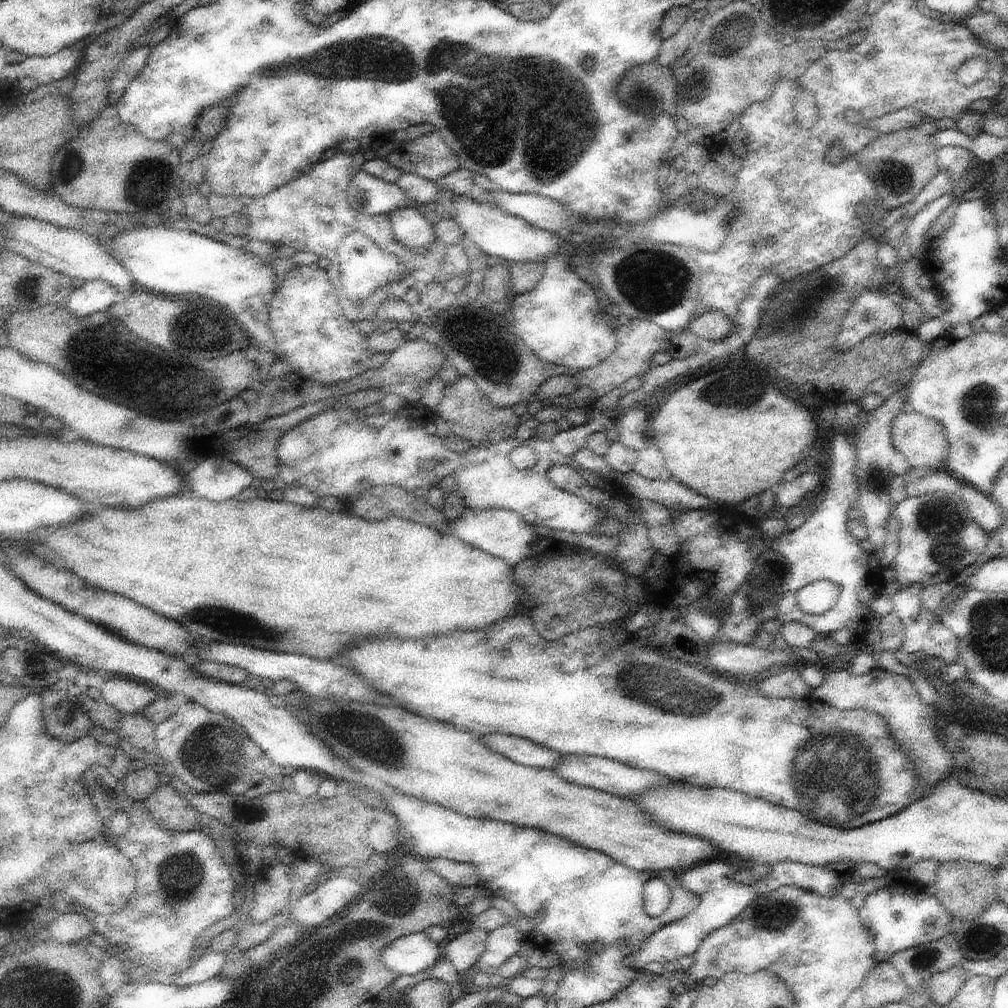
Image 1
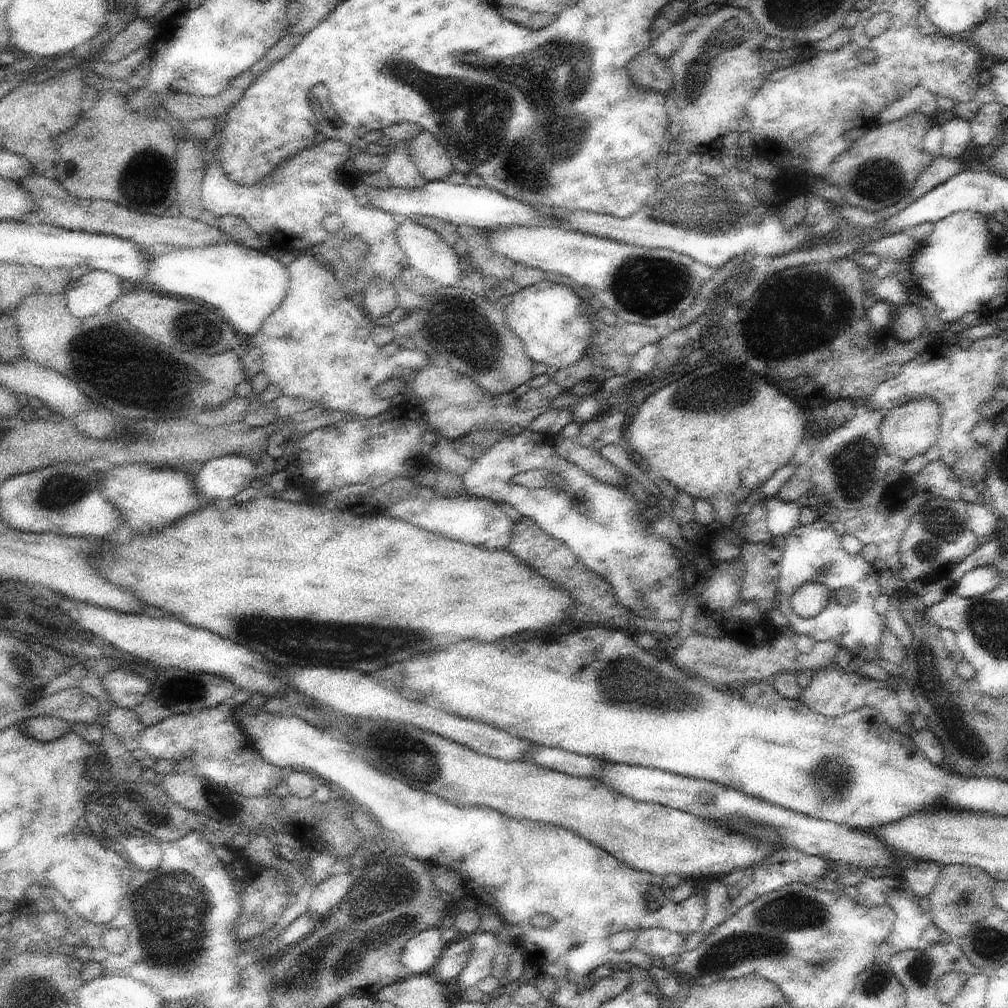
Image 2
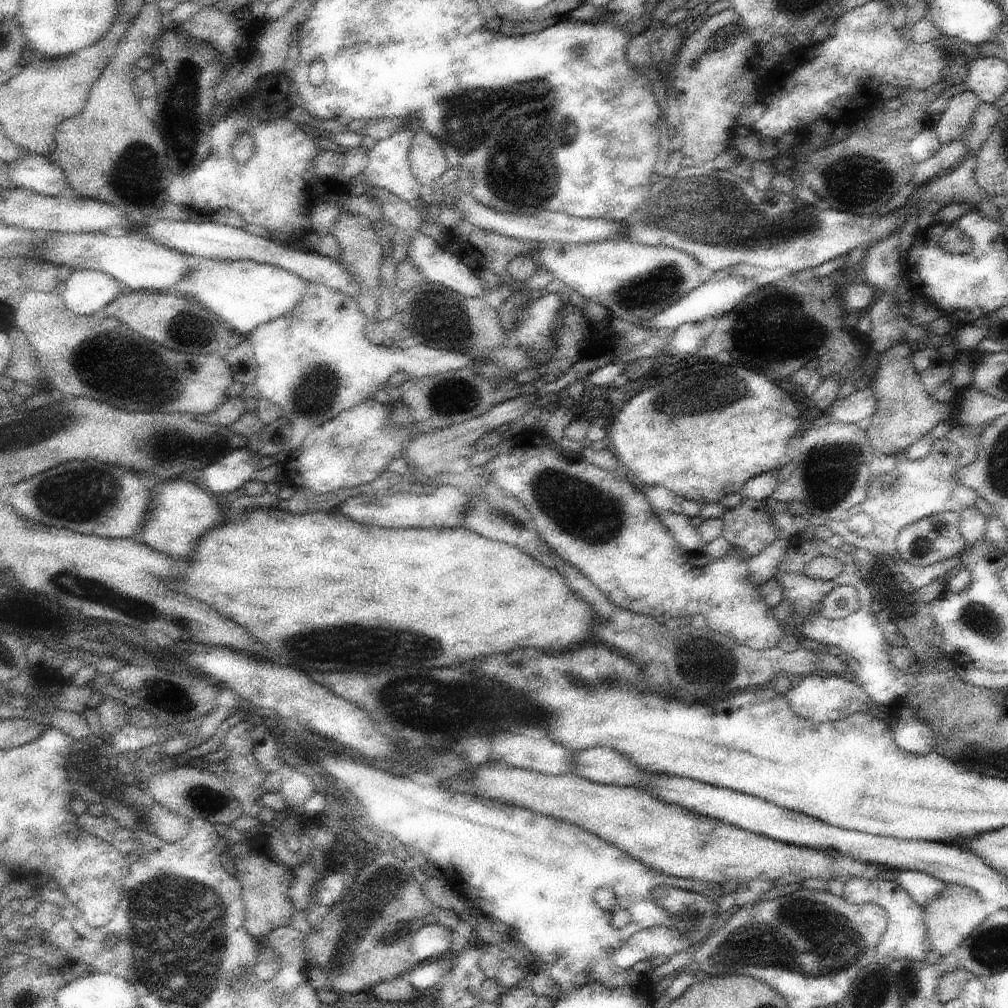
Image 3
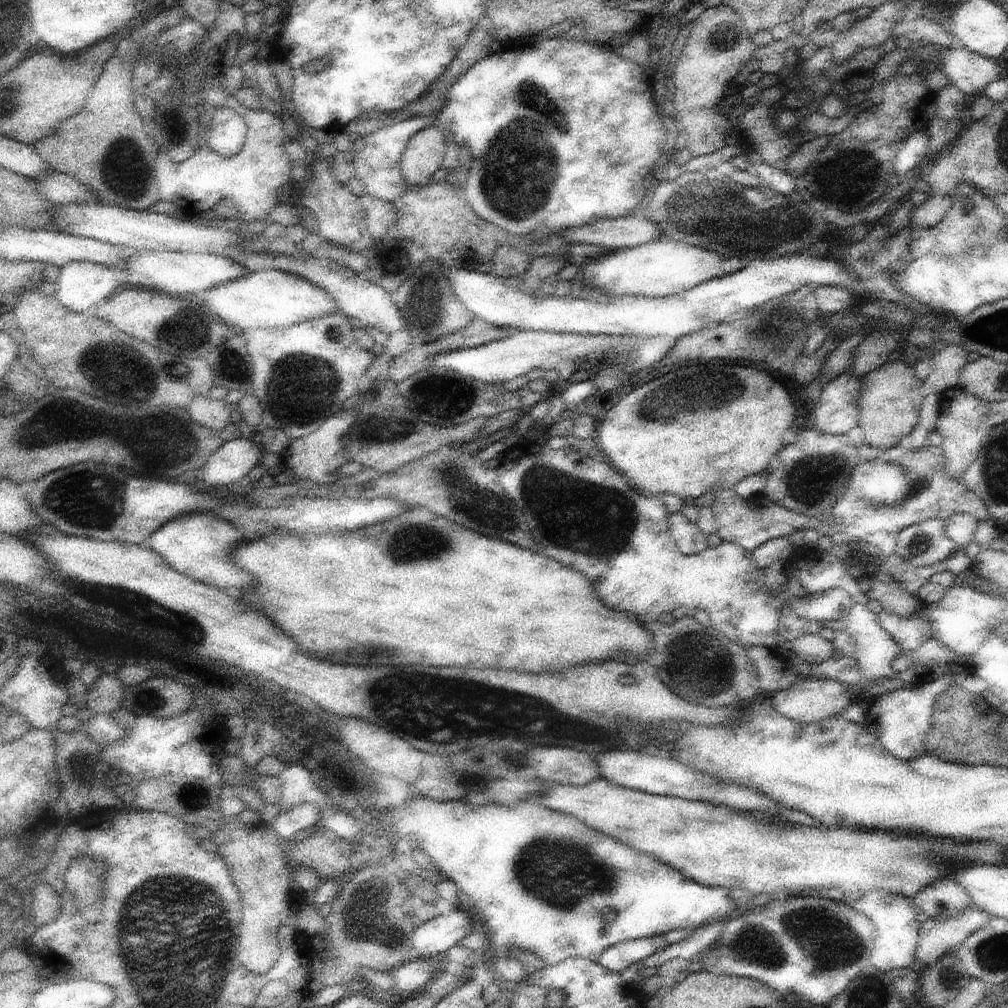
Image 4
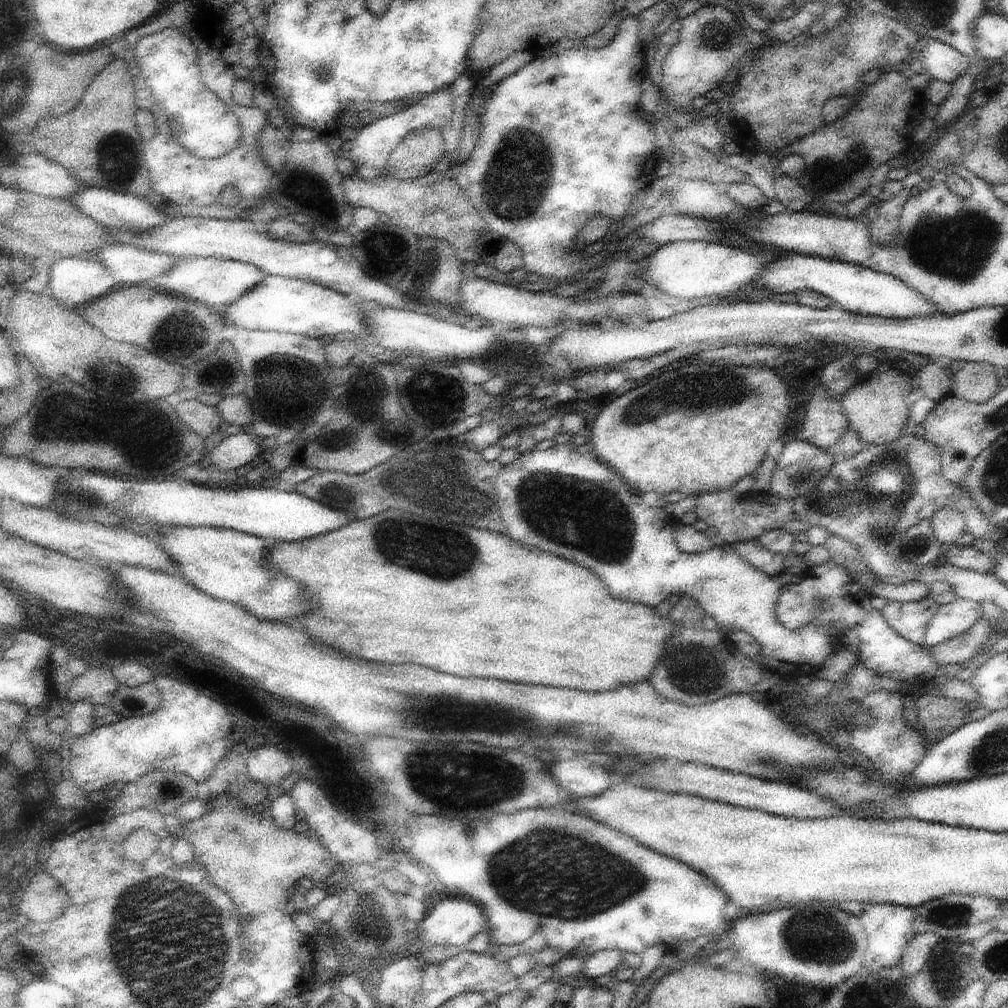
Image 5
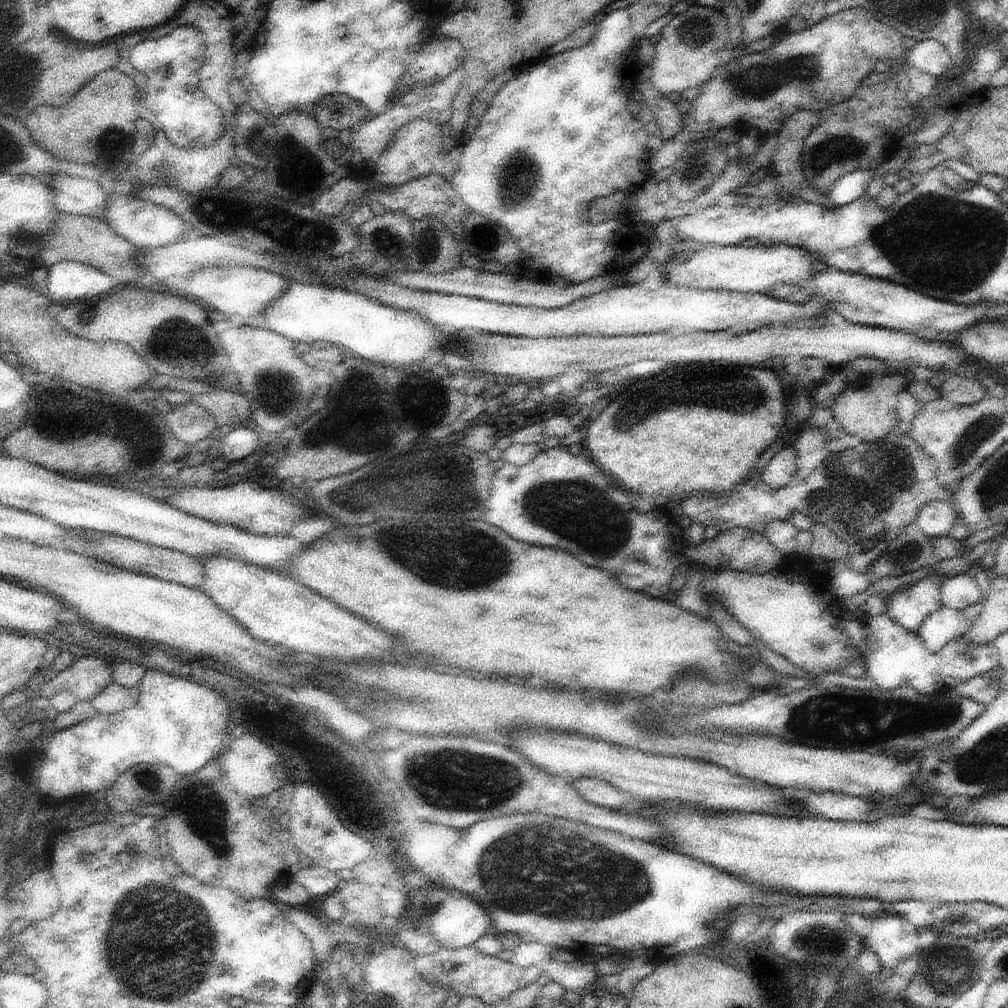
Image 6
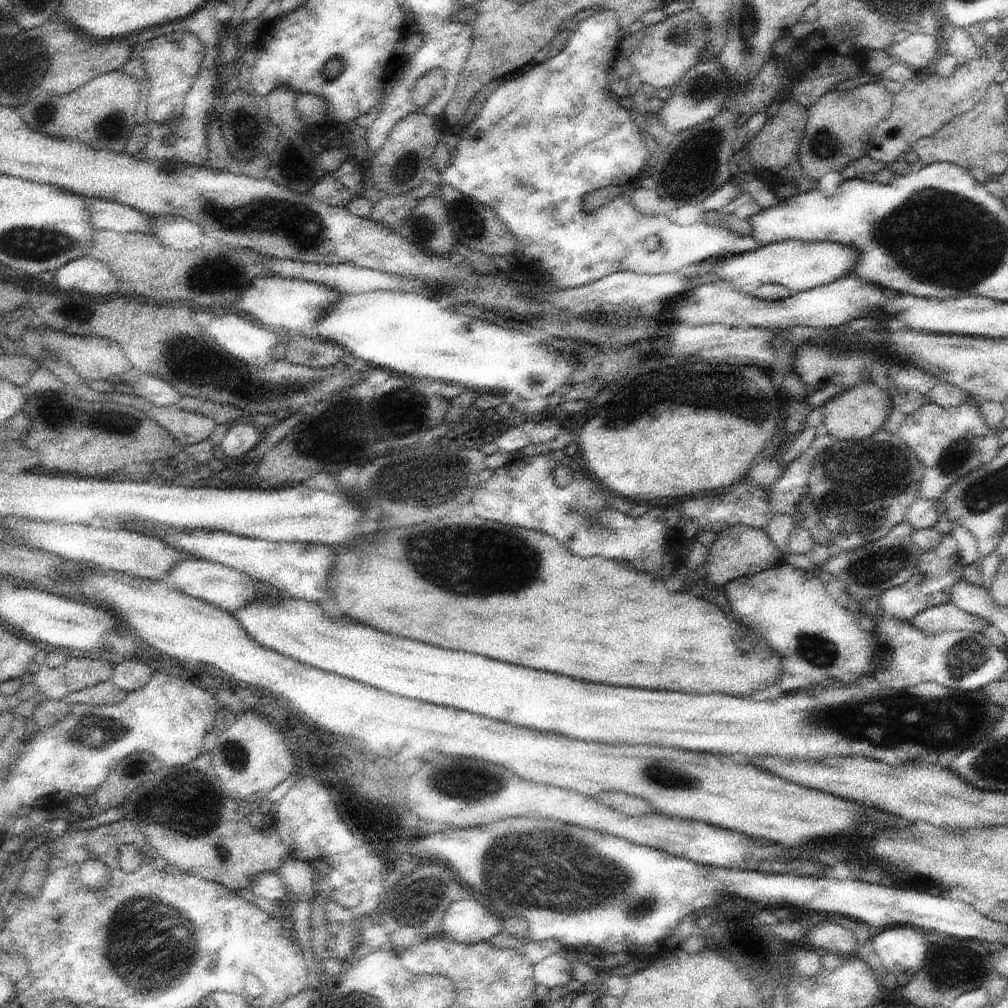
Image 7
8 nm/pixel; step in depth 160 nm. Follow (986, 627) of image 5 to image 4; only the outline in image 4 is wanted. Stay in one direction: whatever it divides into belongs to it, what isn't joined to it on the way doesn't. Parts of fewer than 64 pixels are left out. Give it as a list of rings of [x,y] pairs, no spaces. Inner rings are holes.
[[[930,637],[922,646],[913,651],[902,651],[901,655],[894,659],[895,671],[903,671],[914,665],[922,665],[929,668],[933,664],[944,662],[950,664],[956,659],[956,654],[938,639]]]

